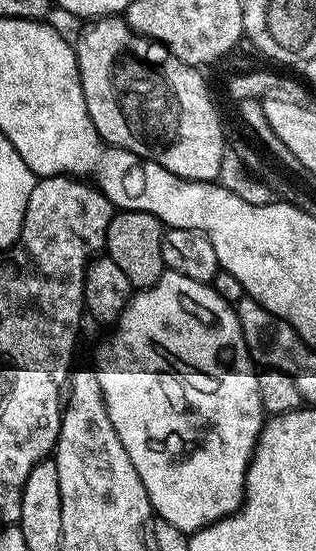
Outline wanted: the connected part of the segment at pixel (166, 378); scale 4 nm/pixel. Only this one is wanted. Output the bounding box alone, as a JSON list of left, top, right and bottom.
[96,272,264,535]

